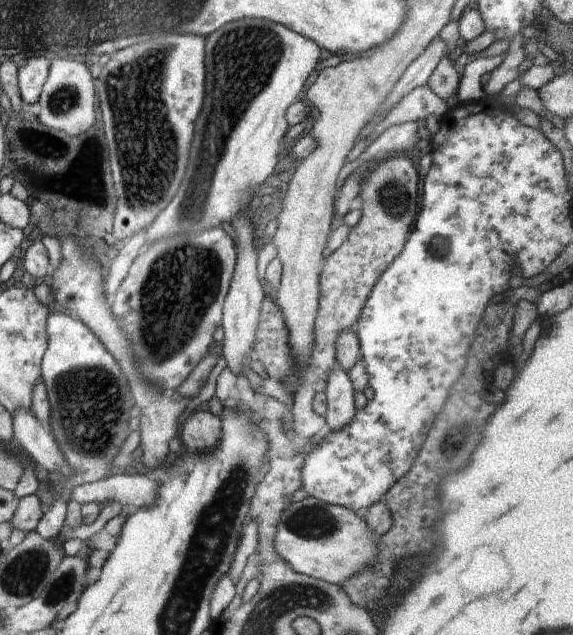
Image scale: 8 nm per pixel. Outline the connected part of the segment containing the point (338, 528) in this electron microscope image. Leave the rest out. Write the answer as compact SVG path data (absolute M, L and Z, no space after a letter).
M312 497L289 503L276 525L274 550L294 572L340 586L375 558L379 537L368 530L358 514Z

